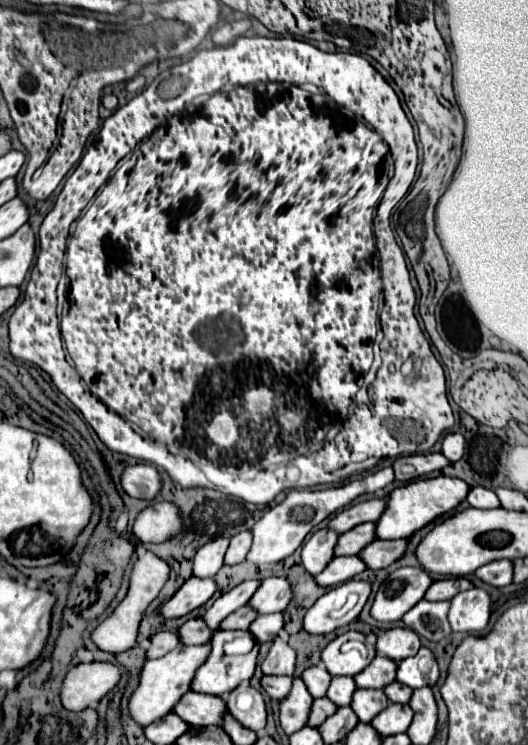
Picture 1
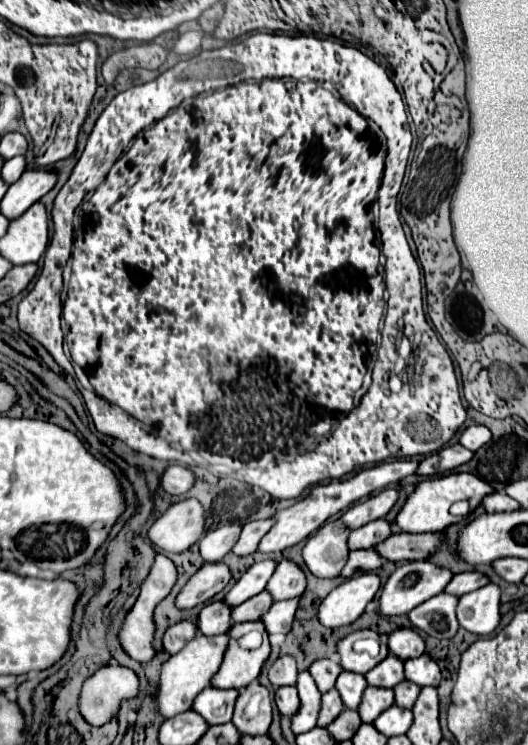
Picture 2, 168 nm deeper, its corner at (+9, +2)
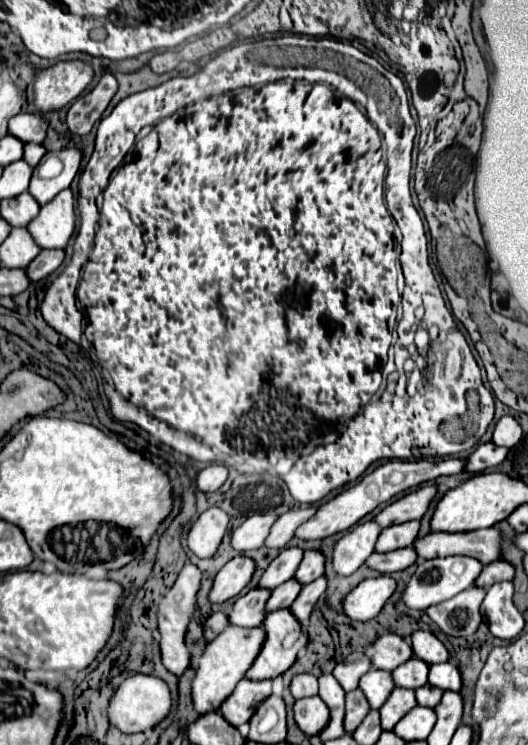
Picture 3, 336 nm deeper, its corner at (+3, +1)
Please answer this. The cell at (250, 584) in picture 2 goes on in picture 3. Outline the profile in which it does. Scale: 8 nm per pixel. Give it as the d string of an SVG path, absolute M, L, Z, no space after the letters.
M294 546L294 548L286 548L280 552L280 556L268 566L268 570L264 572L262 580L260 580L260 586L262 588L268 588L268 590L274 590L276 586L280 586L282 582L294 578L300 562L302 562L302 556L304 556L304 550Z

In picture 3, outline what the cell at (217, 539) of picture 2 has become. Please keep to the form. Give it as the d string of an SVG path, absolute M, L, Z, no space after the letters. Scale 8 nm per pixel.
M254 512L244 524L232 530L232 540L230 540L232 548L244 554L262 548L276 520L278 520L276 512Z

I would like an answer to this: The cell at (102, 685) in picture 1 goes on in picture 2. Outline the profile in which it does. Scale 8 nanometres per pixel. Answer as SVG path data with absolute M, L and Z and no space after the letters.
M104 665L84 679L78 697L80 715L90 725L104 725L112 719L122 699L130 699L138 693L138 677L134 671L122 665Z

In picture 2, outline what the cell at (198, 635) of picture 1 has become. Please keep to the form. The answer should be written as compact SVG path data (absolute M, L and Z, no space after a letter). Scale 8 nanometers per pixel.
M222 601L208 603L200 611L200 615L196 619L196 627L198 627L198 633L202 633L202 635L226 633L230 629L230 607Z

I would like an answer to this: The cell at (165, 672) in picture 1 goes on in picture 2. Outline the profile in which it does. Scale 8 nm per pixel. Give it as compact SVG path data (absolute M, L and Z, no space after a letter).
M196 635L192 641L188 641L188 645L184 645L182 651L178 651L176 655L170 655L170 659L166 659L162 663L154 703L156 703L158 713L164 719L188 711L192 705L192 697L196 697L196 693L200 693L200 689L208 687L212 673L216 673L216 669L220 667L220 661L224 655L224 645L228 645L228 635L214 635L214 637Z

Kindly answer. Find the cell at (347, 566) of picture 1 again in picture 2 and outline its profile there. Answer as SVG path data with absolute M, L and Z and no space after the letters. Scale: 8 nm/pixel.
M368 549L368 551L350 551L348 561L346 561L344 569L340 571L340 577L348 579L348 577L356 575L356 571L358 571L358 573L374 571L374 569L382 567L382 563L384 563L384 561L380 559L380 555L374 553L374 549Z

